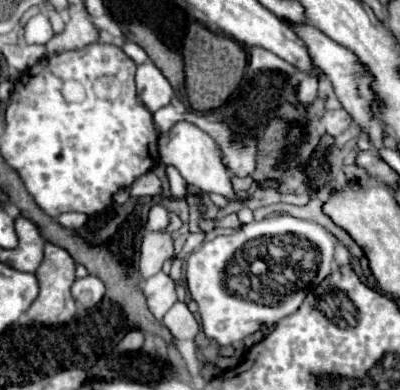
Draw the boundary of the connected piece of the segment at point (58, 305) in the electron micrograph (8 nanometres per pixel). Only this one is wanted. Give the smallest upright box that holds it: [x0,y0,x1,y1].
[27,242,75,324]

